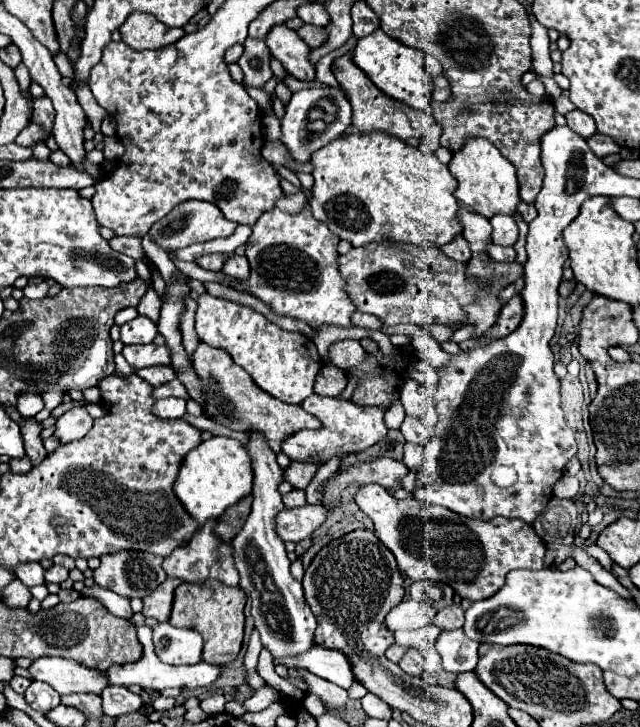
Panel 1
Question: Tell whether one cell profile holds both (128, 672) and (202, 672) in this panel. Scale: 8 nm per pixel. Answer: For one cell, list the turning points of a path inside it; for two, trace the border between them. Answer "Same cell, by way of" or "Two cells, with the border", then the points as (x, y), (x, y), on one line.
Same cell, by way of (165, 676)

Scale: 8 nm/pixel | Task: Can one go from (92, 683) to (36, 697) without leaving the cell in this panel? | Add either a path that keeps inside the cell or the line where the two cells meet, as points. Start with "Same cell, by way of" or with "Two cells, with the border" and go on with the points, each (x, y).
Two cells, with the border (35, 680), (48, 683), (49, 685), (51, 685), (51, 687), (54, 687), (55, 691), (57, 691), (57, 693), (60, 693), (60, 695)

